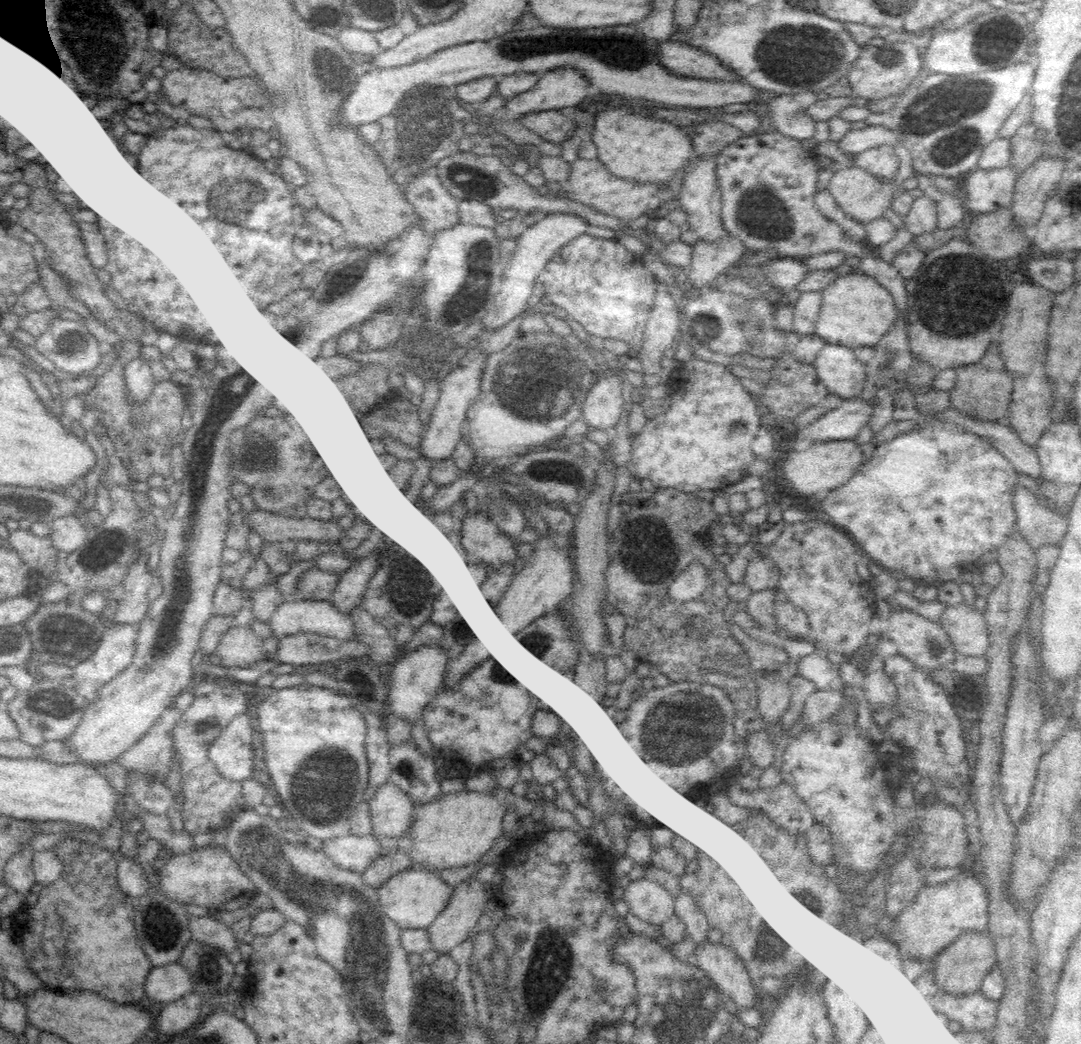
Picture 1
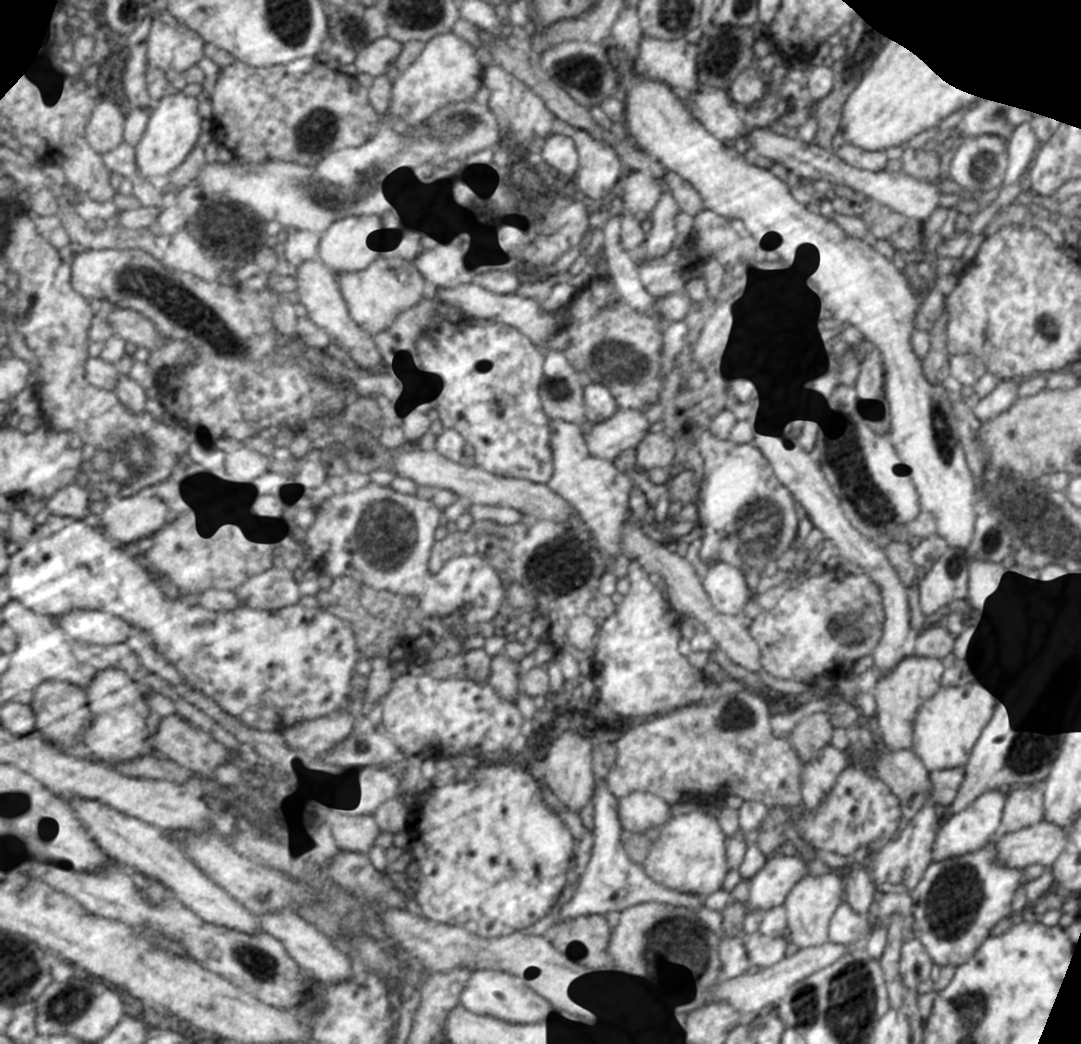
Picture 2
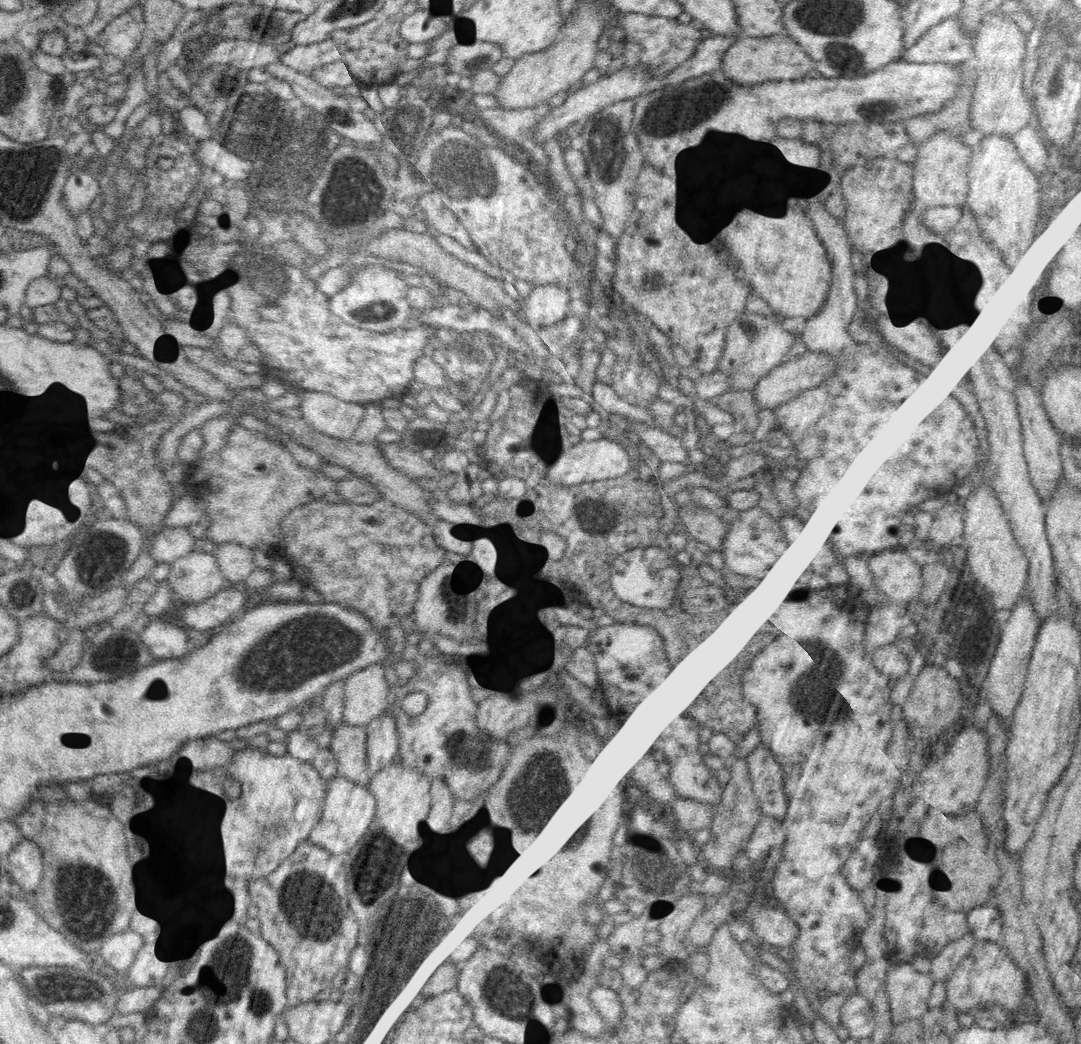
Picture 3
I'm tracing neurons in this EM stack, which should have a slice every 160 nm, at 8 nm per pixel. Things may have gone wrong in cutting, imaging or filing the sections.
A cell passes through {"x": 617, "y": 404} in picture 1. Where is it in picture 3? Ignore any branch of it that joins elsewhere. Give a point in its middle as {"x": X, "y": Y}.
{"x": 545, "y": 307}

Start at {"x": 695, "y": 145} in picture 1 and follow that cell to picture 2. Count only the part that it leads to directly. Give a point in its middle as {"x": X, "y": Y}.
{"x": 945, "y": 783}

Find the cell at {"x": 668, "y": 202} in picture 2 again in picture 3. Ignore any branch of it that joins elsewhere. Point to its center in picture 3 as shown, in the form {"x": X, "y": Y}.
{"x": 172, "y": 543}

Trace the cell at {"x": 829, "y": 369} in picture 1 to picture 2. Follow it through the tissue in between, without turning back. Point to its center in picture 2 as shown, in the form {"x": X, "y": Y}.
{"x": 637, "y": 811}

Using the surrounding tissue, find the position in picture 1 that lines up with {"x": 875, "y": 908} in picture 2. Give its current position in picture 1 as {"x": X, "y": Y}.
{"x": 844, "y": 129}

